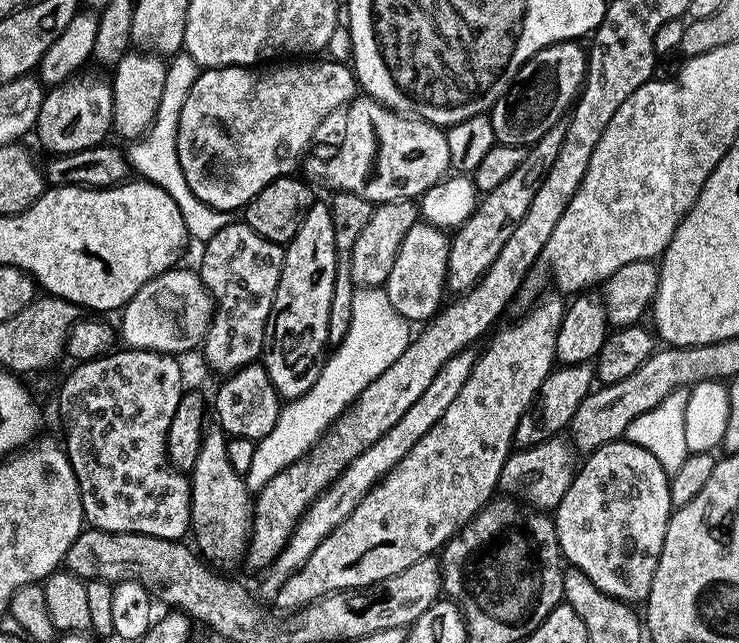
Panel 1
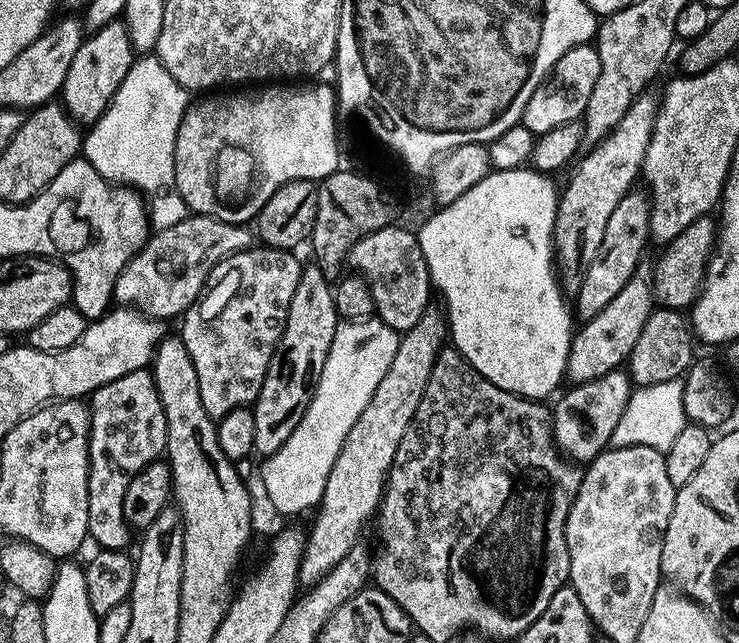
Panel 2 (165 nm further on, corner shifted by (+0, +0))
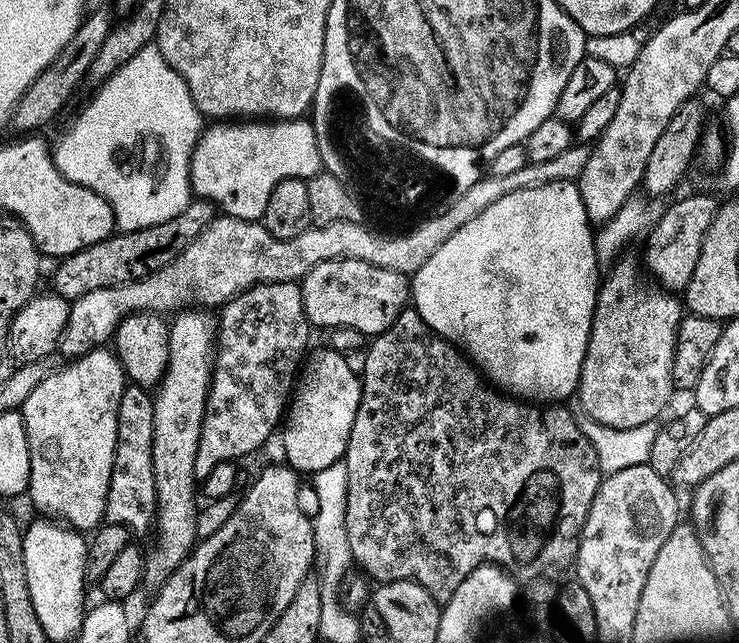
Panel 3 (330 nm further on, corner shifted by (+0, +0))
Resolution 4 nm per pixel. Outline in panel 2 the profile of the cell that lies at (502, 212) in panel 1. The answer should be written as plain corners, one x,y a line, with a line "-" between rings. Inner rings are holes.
436,306
427,308
422,318
414,322
412,329
401,335
400,345
394,353
394,362
390,362
390,370
386,370
382,382
378,382
378,390
374,390
374,398
366,402
366,410
358,414
358,422
350,426
350,434
346,434
346,442
342,442
342,450
338,450
338,458
334,458
334,466
326,478
324,493
314,512
316,521
313,522
312,529
309,527
306,532
304,560
300,564
299,583
301,585
319,585
324,577
342,562
342,558
346,558
346,554
350,554
350,550
357,547
359,540
356,539
359,538
364,523
381,507
380,495
384,492
384,479
387,478
388,471
393,471
394,454
398,454
398,442
402,442
402,434
406,434
415,411
418,410
423,391
426,390
431,371
434,370
441,349
445,347
448,335
449,326
446,323
445,313
439,307
436,309

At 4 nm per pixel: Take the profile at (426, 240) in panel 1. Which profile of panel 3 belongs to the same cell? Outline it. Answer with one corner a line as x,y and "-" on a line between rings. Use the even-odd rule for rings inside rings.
338,258
318,262
299,281
302,306
309,325
325,330
352,327
367,338
384,332
410,304
410,280
398,270
386,270
358,258

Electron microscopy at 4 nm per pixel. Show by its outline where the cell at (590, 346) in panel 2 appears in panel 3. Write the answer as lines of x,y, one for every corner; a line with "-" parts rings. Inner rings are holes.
696,192
693,196
675,200
671,201
672,205
668,204
663,209
657,224
647,232
642,264
661,288
680,294
690,282
690,274
698,264
698,254
702,252
702,242
712,221
712,213
718,207
718,200
704,192

